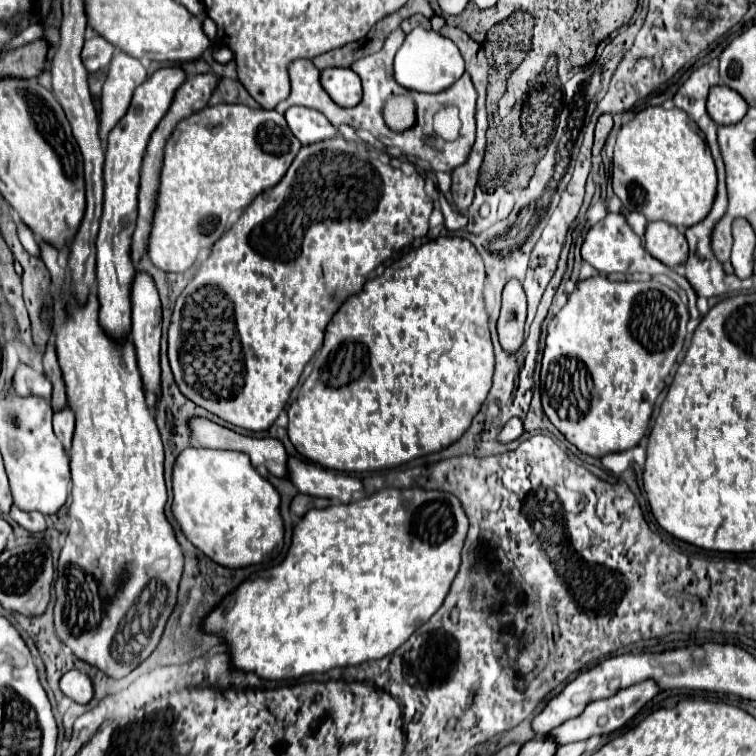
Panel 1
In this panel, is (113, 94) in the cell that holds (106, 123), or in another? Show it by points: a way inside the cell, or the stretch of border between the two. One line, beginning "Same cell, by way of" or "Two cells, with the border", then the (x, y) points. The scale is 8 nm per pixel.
Same cell, by way of (112, 109)

